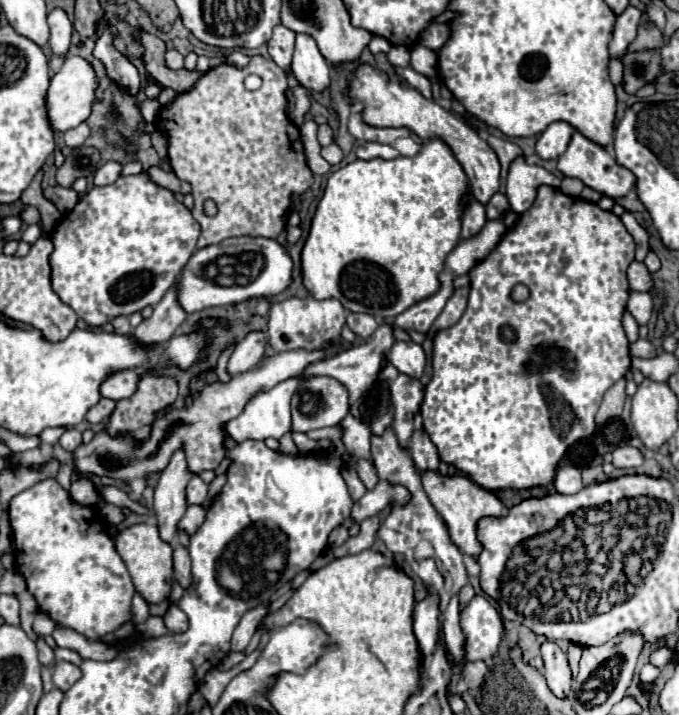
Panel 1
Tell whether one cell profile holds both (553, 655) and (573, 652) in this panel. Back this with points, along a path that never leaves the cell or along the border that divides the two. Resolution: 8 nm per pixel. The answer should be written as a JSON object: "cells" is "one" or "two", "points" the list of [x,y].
{"cells":"two","points":[[566,653],[568,663],[571,669],[571,678],[574,679]]}

